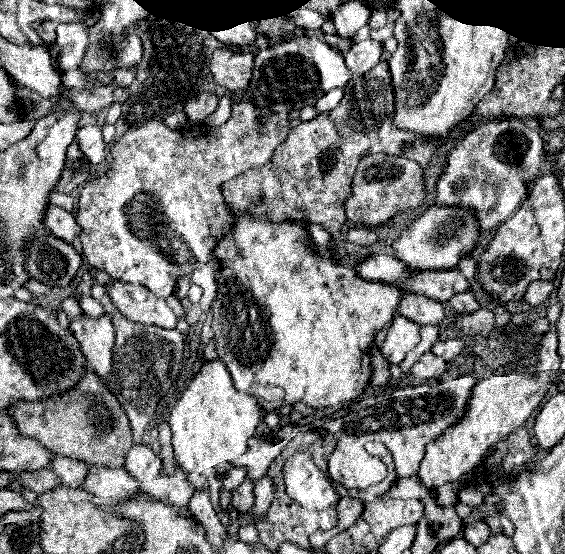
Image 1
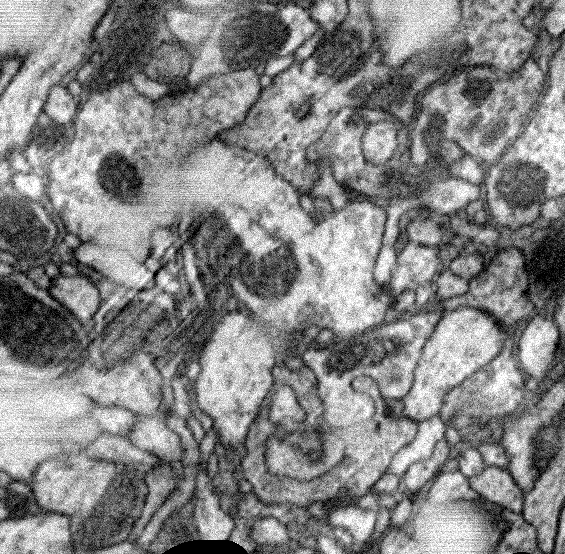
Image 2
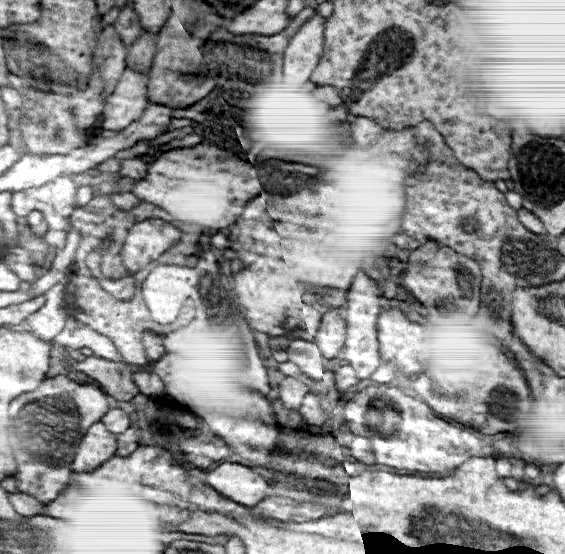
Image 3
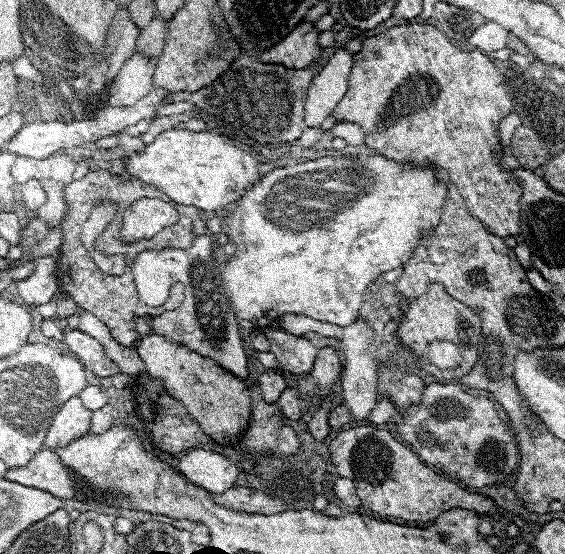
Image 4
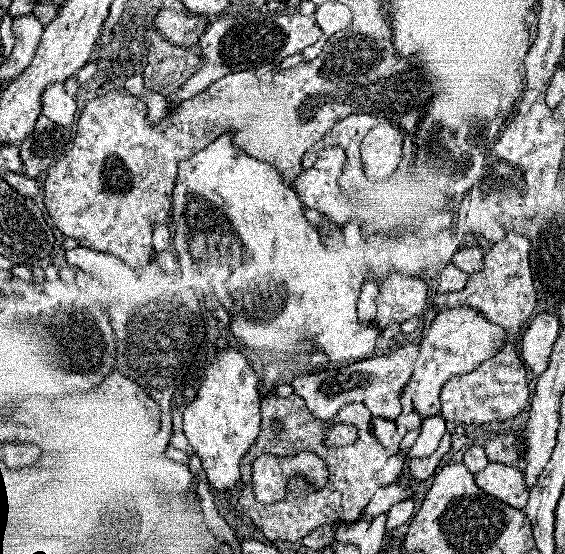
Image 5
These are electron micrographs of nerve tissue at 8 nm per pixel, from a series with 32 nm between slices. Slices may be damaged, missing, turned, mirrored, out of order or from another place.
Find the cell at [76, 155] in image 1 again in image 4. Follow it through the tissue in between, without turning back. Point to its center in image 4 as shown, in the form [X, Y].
[456, 24]

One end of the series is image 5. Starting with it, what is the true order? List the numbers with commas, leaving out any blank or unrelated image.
5, 2, 4, 3, 1

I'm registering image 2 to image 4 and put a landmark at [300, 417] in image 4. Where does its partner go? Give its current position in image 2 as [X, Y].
[480, 255]

